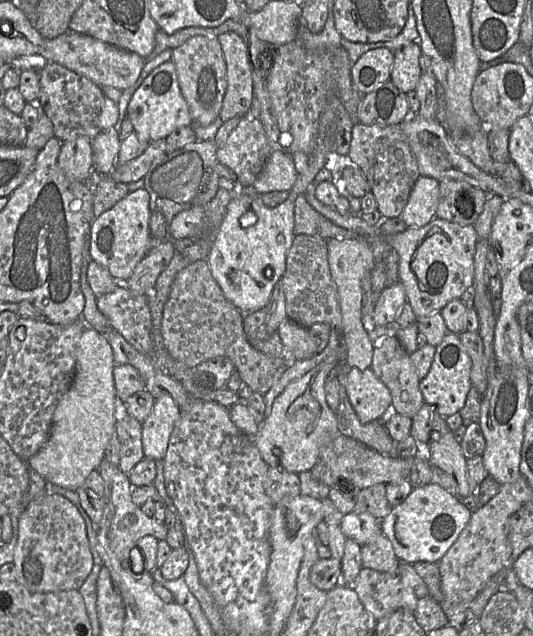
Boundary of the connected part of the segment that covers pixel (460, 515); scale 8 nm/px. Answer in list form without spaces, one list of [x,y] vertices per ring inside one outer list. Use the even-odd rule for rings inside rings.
[[[430,483],[413,488],[400,505],[391,508],[389,514],[381,520],[381,529],[390,540],[394,552],[400,561],[410,564],[418,561],[439,563],[468,524],[471,515],[472,511],[457,496],[437,484]]]

